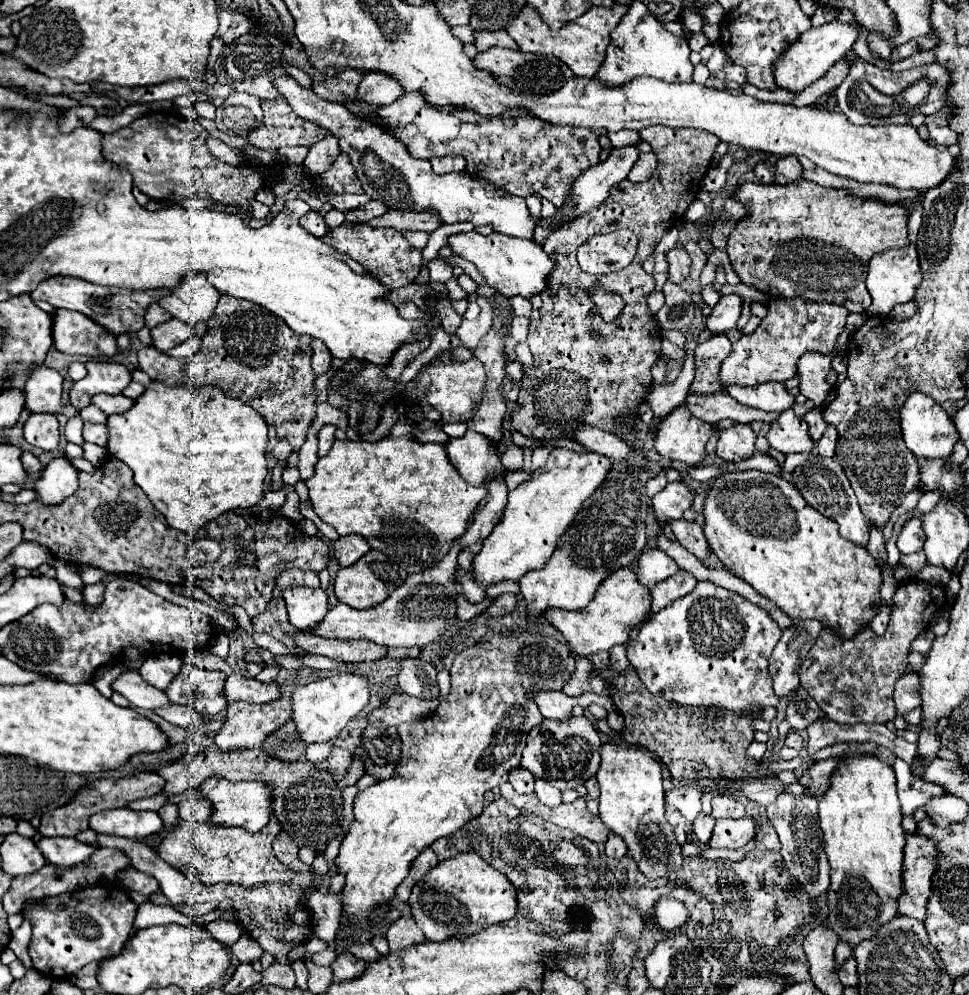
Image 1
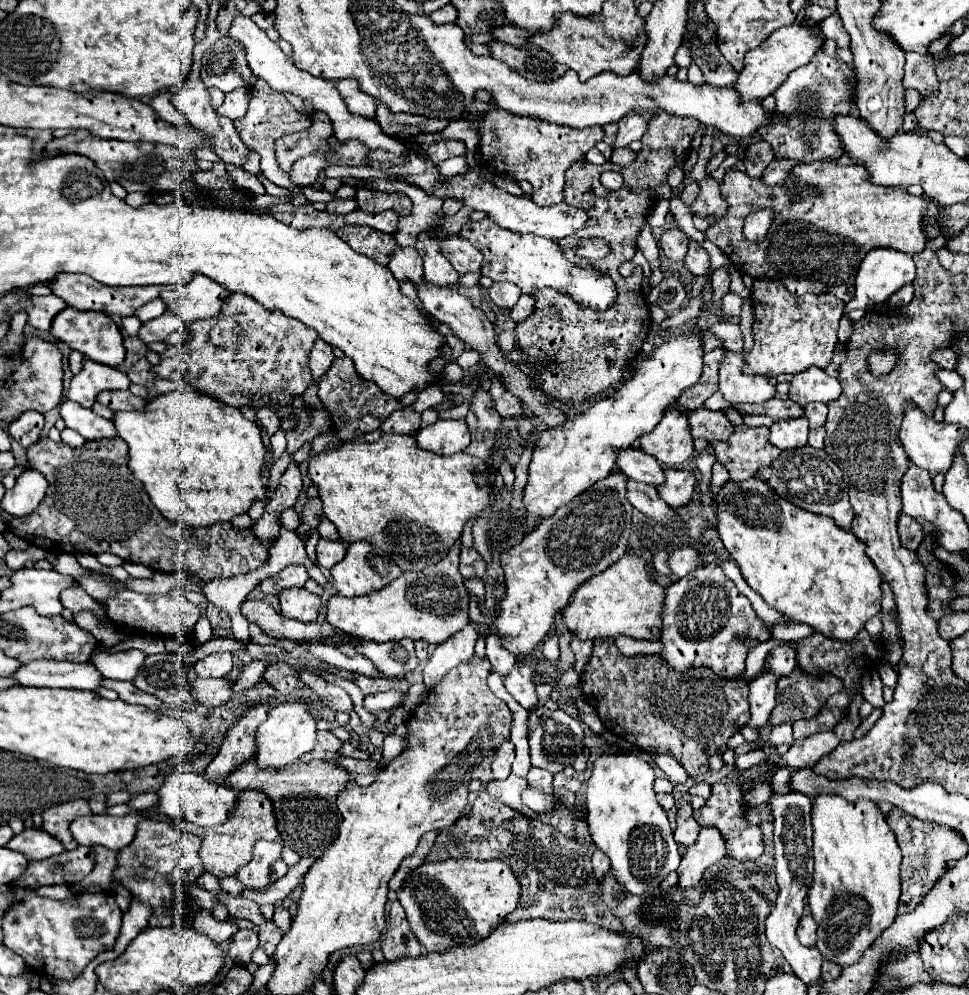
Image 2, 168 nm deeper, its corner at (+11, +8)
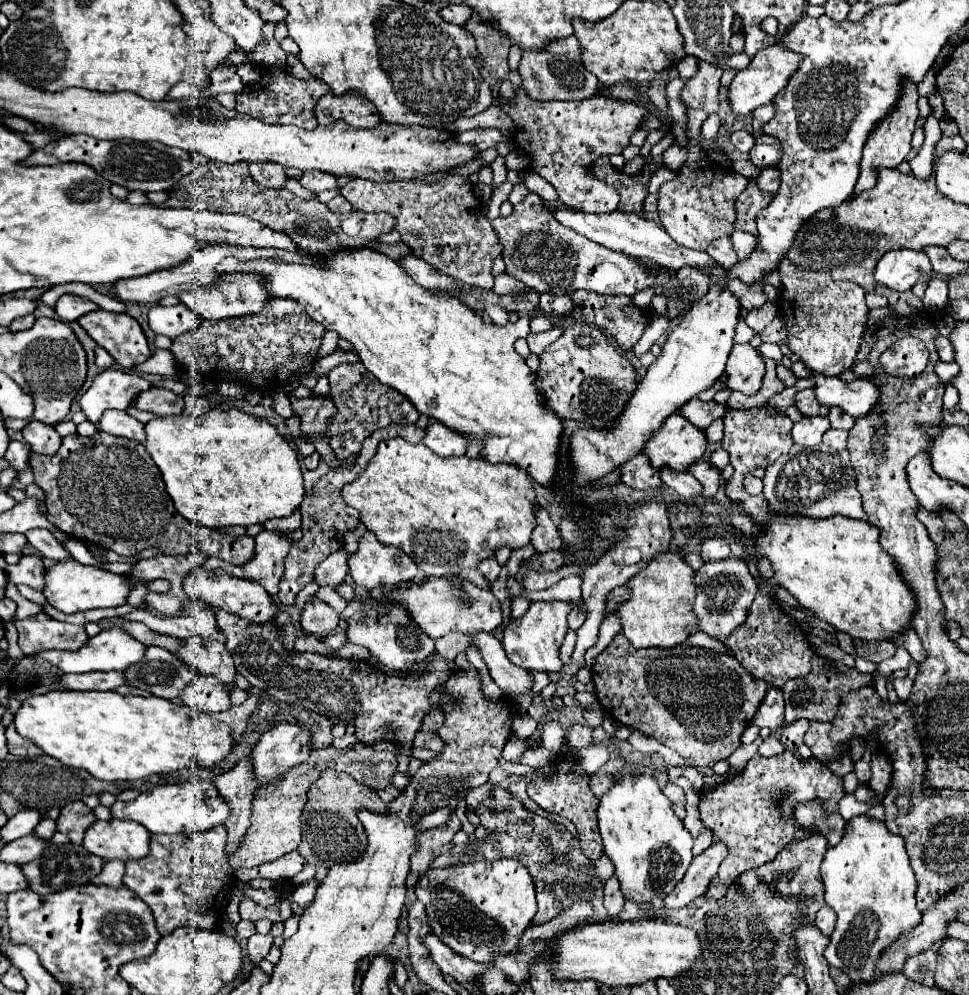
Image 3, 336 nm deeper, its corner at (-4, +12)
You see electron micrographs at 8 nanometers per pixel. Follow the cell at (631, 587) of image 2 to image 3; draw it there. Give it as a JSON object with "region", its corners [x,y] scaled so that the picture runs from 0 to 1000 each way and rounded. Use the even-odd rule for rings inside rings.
{"region":[[[687,555],[675,561],[665,575],[656,577],[648,591],[652,591],[652,603],[644,605],[636,615],[642,621],[646,641],[654,651],[693,651],[704,647],[712,637],[720,635],[716,617],[716,573],[698,555]]]}

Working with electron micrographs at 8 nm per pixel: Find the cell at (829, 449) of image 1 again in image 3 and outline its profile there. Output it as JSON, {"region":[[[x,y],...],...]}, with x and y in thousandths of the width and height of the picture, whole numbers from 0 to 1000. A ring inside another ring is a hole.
{"region":[[[857,430],[857,432],[850,436],[850,446],[859,448],[861,452],[871,452],[871,450],[873,450],[873,442],[875,442],[875,434],[871,434],[871,432],[861,432],[861,430]]]}

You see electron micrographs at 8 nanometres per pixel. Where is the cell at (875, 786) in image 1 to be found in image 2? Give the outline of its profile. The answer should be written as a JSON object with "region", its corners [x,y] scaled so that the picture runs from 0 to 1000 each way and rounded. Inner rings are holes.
{"region":[[[845,798],[837,814],[841,876],[835,892],[835,913],[845,929],[843,953],[849,963],[878,971],[922,929],[930,898],[930,852],[899,804],[874,806],[864,798]]]}

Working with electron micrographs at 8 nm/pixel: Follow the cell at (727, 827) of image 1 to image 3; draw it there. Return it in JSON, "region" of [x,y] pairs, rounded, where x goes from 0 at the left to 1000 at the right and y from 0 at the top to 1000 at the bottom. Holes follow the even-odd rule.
{"region":[[[735,848],[729,856],[718,860],[706,878],[706,884],[698,888],[698,892],[685,903],[687,913],[706,913],[710,911],[716,903],[727,898],[727,892],[731,892],[735,880],[739,880],[741,870],[745,868],[749,860],[747,848]]]}

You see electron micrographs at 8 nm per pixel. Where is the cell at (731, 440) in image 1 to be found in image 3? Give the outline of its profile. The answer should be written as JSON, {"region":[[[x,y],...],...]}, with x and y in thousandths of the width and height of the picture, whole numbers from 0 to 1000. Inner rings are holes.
{"region":[[[720,400],[710,402],[710,406],[706,406],[706,410],[702,410],[702,418],[706,418],[710,424],[714,424],[718,430],[729,432],[737,422],[743,422],[747,418],[747,406],[741,404],[724,404]]]}

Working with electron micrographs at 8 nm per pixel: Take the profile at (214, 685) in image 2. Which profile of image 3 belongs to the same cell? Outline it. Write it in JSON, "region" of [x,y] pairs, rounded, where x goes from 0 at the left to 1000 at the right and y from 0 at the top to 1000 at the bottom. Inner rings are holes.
{"region":[[[202,679],[202,683],[198,683],[184,702],[206,716],[229,716],[239,710],[235,693],[237,691],[231,691],[231,687],[219,683],[217,679]]]}

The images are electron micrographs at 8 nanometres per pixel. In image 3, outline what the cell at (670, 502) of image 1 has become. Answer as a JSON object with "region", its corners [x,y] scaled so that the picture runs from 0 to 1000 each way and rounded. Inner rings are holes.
{"region":[[[722,462],[722,464],[714,466],[714,470],[710,474],[714,478],[718,478],[722,482],[722,486],[727,488],[727,494],[724,494],[727,501],[733,501],[733,498],[737,498],[741,494],[745,478],[743,478],[743,472],[737,466],[733,466],[729,462]]]}

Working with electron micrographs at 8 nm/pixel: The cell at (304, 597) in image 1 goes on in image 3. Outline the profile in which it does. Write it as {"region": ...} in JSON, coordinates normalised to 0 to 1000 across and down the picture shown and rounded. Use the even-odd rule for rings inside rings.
{"region":[[[320,601],[312,615],[312,631],[324,639],[338,639],[349,629],[349,615],[328,601]]]}

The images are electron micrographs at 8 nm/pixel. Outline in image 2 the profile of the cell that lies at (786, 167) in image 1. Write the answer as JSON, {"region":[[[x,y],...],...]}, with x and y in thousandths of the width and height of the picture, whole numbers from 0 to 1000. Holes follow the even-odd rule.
{"region":[[[787,141],[773,145],[771,149],[771,157],[769,157],[769,173],[775,179],[785,179],[787,171],[792,169],[792,165],[800,159],[798,149],[794,149],[794,145],[789,145]]]}

